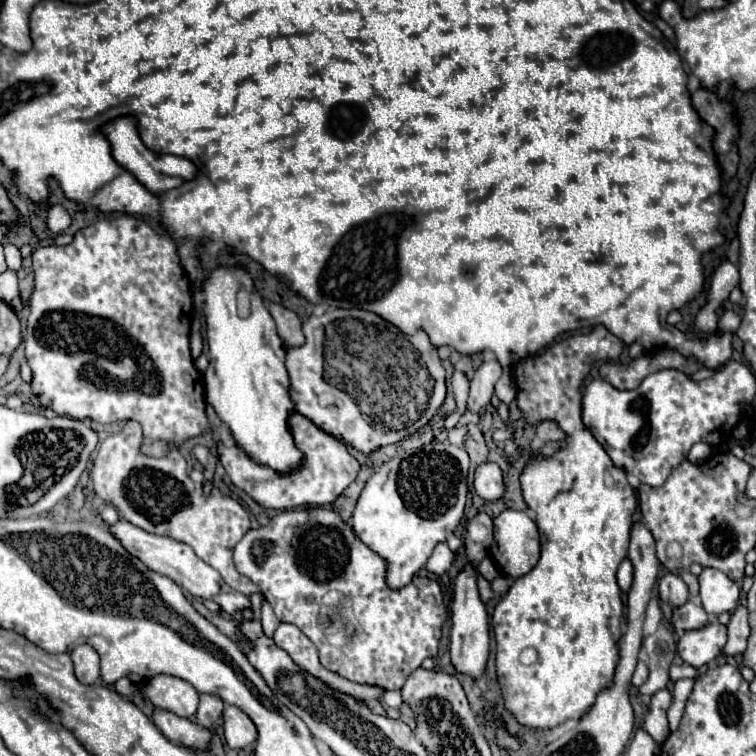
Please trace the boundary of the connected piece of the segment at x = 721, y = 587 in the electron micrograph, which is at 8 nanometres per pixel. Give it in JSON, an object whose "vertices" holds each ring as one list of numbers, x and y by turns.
{"vertices":[[703,569,699,575,699,597,709,617,717,617,725,611,733,613,739,607,739,587,717,569]]}

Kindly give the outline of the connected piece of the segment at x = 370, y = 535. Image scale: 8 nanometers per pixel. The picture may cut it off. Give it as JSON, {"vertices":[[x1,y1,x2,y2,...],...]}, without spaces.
{"vertices":[[437,443,421,447,413,453,399,453,391,461,383,463,379,471,365,483,357,507,353,511,353,529,357,537,367,543,375,553,379,553,387,563,387,583,393,589,407,585,415,573,427,563,435,545,445,541,447,535,455,531,463,517,467,499,467,469,469,455,465,449,451,443]]}

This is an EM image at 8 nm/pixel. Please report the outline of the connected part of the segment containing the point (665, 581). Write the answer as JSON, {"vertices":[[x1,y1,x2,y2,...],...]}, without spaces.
{"vertices":[[667,573,659,579,659,597,669,605,679,607,689,599,689,591,679,575]]}

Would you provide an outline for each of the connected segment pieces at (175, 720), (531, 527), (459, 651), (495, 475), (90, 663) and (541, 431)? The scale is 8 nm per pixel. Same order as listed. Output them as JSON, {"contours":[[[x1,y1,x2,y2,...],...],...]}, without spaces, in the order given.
{"contours":[[[155,709,153,723,169,741,181,743,183,747,193,747,195,751,207,751,211,745,211,731,205,731,205,727,197,727,197,723,193,723,191,719,177,717,163,709]],[[505,509,495,519,495,547,491,557,507,577,517,579,529,573,539,561,539,531,535,521,515,509]],[[465,563,463,569,455,577,455,595,453,595,453,605,451,605,451,661,457,671,479,677,485,669,487,655,489,655,489,617,487,609,479,599,479,589,477,589,477,565,475,563]],[[483,463,475,471,475,491,485,501,499,501,505,495,503,473,497,463]],[[87,643,81,647,75,647,71,651,71,659,75,665,75,675,81,683,97,683,99,681,99,655,93,647]],[[543,421,537,425,537,437,541,437,543,441,561,441,565,439,565,433,557,427,557,423]]]}

